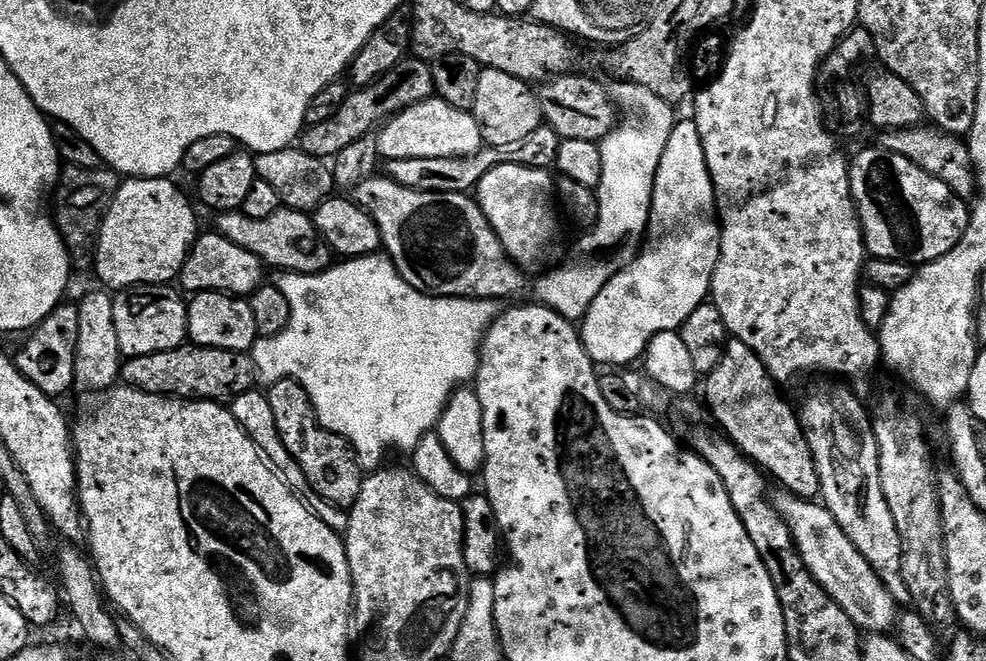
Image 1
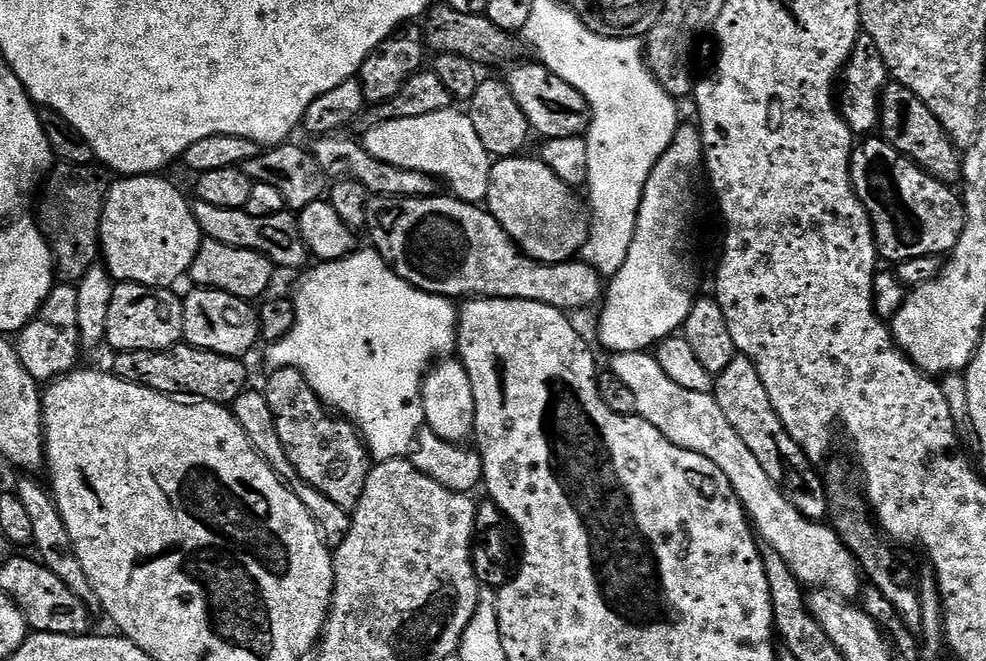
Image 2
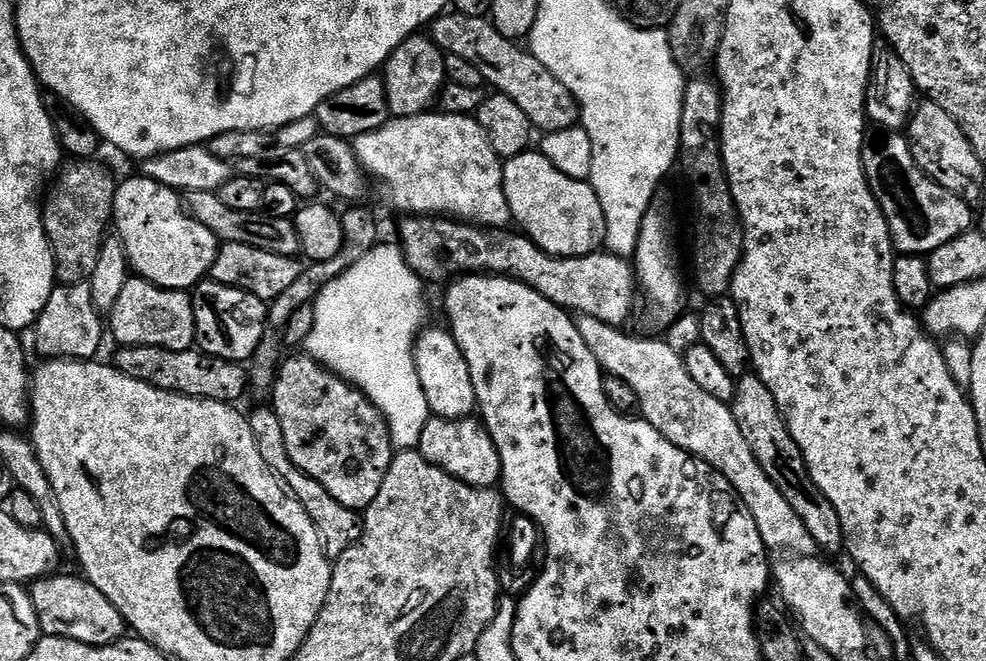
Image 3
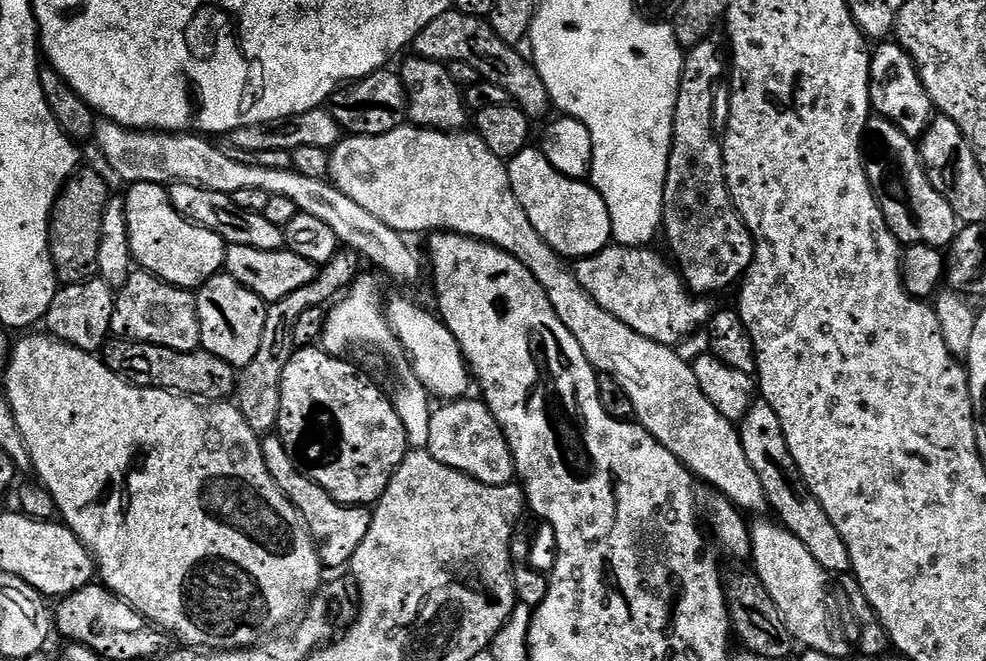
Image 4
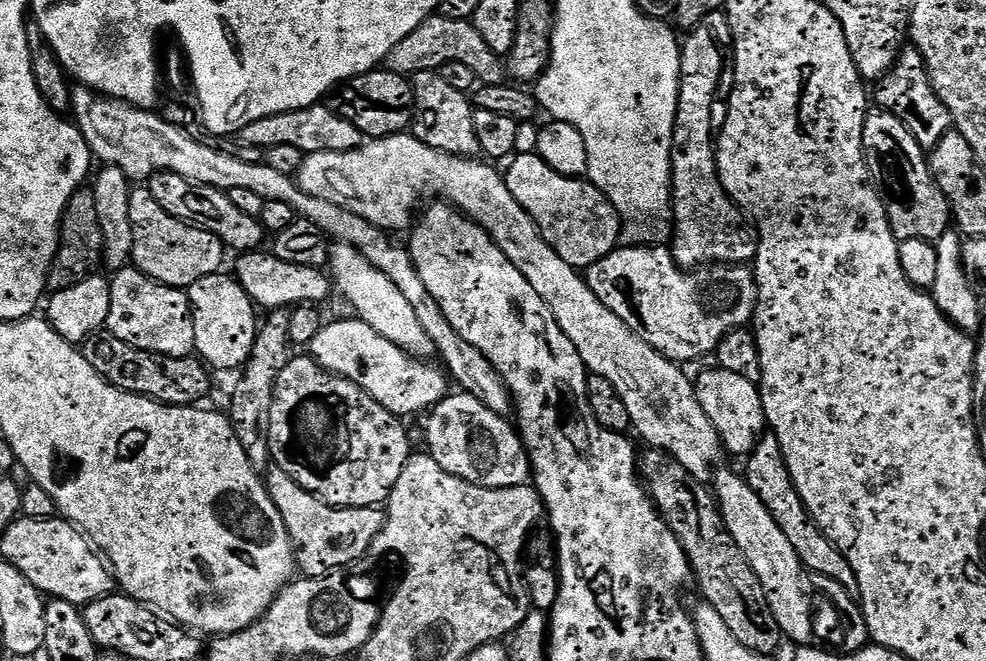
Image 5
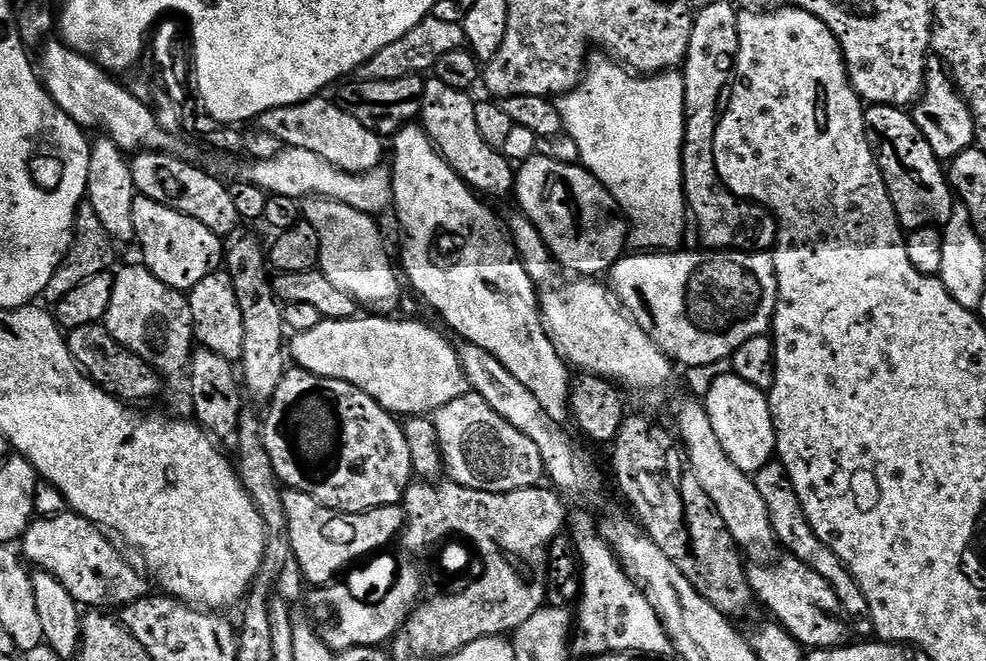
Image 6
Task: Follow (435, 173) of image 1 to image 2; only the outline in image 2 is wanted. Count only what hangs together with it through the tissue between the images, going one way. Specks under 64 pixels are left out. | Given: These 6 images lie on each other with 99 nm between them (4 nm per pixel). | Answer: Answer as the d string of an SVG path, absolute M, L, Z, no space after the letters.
M333 134L330 136L319 137L315 141L316 145L311 145L310 151L312 156L318 162L318 166L322 166L322 170L327 172L332 178L347 178L357 180L366 188L372 196L435 196L437 195L438 180L426 172L418 170L408 170L399 168L398 166L390 166L390 162L382 162L378 158L374 158L363 146L359 139L347 140L344 134Z

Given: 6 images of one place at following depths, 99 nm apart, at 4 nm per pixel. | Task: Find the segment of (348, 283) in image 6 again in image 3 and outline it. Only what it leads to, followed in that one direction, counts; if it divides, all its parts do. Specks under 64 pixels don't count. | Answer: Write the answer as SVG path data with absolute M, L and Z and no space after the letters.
M425 327L416 337L416 373L420 379L422 399L429 413L432 416L460 420L477 411L476 391L458 342L452 337L451 331L441 328Z

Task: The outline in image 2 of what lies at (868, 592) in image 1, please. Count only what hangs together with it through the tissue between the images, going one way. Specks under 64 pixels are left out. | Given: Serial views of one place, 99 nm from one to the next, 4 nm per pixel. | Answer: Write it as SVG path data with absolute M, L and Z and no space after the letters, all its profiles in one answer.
M651 351L621 352L611 359L611 372L622 378L622 382L626 382L626 386L630 386L630 390L634 390L638 398L638 415L654 425L666 439L674 442L674 446L682 446L710 458L710 462L714 462L718 470L722 470L722 474L730 478L736 496L744 503L744 511L754 525L759 539L767 547L782 554L786 566L790 566L801 585L816 584L812 586L833 592L849 602L855 601L861 595L860 565L852 556L852 551L841 542L835 527L818 520L807 520L786 499L778 485L768 477L766 470L762 470L762 462L754 458L750 446L742 442L738 430L730 426L715 395L694 393L678 385L662 370L657 357Z

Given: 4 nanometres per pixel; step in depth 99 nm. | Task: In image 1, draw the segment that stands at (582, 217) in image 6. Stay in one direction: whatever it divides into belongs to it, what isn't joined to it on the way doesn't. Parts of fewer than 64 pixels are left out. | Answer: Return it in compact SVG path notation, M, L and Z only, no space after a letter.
M499 164L490 170L490 174L486 174L480 179L479 186L474 189L476 203L486 214L494 234L498 234L506 254L521 270L529 270L528 268L551 269L553 266L559 265L565 255L564 236L560 233L560 220L556 217L556 204L552 201L554 180L552 184L551 175L553 176L553 173L547 168L531 168L521 164Z

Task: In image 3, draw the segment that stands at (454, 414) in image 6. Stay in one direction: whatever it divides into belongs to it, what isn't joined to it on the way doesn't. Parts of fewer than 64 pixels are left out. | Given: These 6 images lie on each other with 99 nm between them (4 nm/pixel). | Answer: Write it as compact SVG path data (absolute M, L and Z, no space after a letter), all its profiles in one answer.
M432 416L422 430L422 438L420 439L418 451L424 455L426 462L430 462L442 470L446 470L446 474L450 474L455 480L461 480L475 488L496 488L500 484L502 462L498 454L498 446L494 446L494 438L490 438L490 434L483 423L472 416L464 416L460 420Z

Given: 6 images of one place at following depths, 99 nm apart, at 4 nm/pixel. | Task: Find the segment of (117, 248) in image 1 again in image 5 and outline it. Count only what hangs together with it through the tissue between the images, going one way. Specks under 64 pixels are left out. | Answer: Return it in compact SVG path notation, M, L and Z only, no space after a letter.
M147 187L135 189L130 198L130 222L134 226L134 250L132 260L135 267L150 278L171 288L187 290L198 278L217 275L224 264L226 249L223 242L205 228L192 225L166 214L158 202L154 202Z

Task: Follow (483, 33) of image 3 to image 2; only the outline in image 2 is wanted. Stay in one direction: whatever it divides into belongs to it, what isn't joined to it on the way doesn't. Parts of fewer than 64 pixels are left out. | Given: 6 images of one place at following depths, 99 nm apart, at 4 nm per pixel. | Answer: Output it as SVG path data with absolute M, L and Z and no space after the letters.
M520 64L509 76L506 83L514 94L514 98L522 106L528 119L528 125L533 133L544 140L554 138L570 138L571 136L584 136L590 123L590 109L588 99L579 92L570 82L558 78L544 64Z

